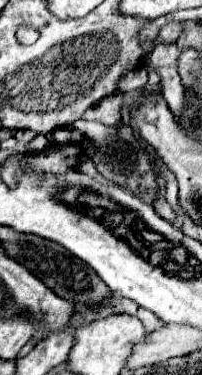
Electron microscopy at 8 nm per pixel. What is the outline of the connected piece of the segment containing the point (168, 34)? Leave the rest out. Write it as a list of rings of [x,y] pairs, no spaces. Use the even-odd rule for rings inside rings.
[[[170,22],[168,26],[164,26],[164,28],[160,30],[160,34],[158,34],[154,46],[160,44],[160,42],[164,42],[164,44],[168,44],[168,42],[176,42],[176,38],[180,36],[180,26],[182,26],[180,22]]]

